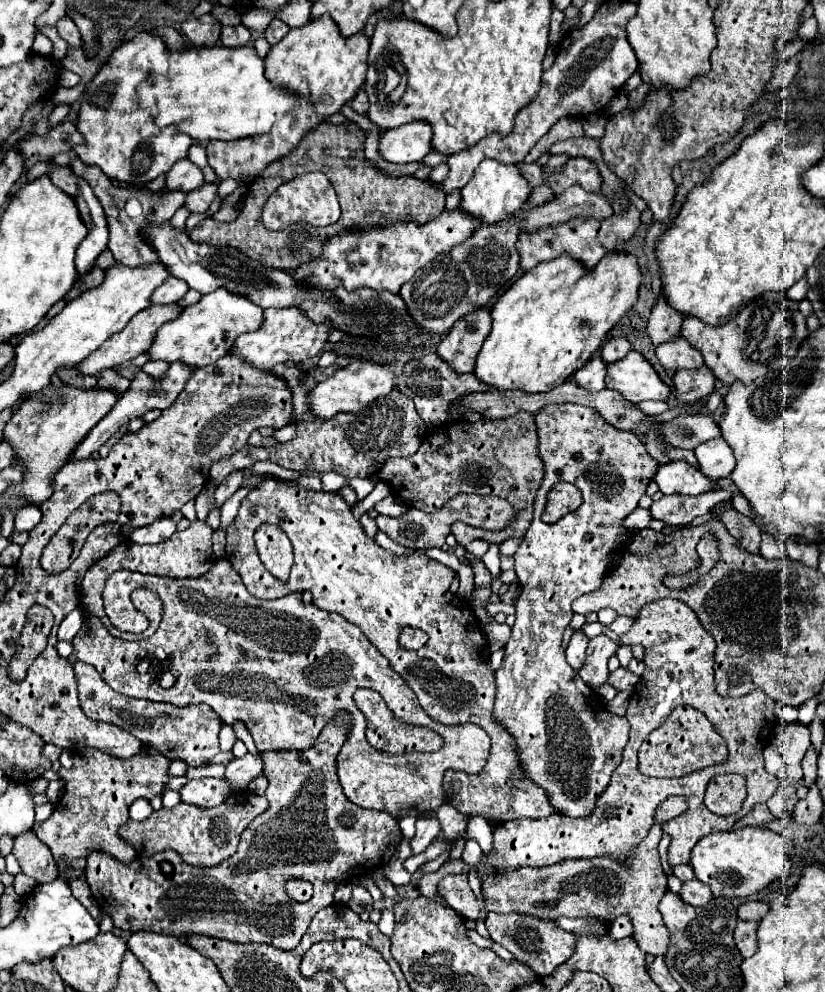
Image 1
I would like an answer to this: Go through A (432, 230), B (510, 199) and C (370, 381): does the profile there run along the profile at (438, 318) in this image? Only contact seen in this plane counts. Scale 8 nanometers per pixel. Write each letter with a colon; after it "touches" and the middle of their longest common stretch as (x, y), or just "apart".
A: touches (412, 276)
B: touches (496, 222)
C: apart

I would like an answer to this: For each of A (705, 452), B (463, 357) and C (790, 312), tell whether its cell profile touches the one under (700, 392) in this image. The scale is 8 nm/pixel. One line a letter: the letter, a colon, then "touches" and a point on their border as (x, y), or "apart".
A: apart
B: apart
C: touches (711, 371)

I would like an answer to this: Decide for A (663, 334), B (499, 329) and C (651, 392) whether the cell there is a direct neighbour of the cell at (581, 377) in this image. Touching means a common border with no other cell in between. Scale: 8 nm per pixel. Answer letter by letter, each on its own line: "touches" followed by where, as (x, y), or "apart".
A: apart
B: touches (581, 367)
C: touches (605, 375)

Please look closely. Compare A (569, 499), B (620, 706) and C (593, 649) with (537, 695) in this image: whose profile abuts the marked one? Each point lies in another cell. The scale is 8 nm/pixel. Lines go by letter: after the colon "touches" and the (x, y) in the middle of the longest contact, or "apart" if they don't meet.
A: touches (566, 514)
B: touches (612, 712)
C: touches (585, 682)

